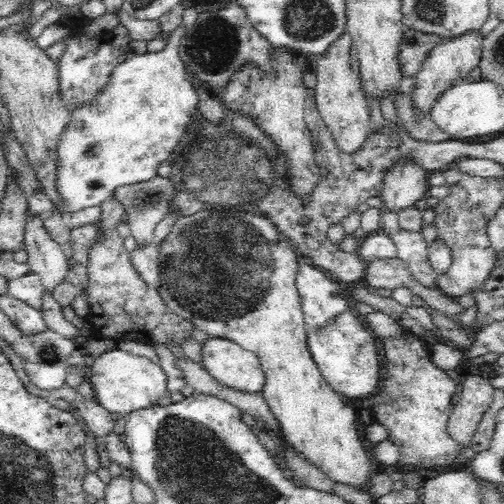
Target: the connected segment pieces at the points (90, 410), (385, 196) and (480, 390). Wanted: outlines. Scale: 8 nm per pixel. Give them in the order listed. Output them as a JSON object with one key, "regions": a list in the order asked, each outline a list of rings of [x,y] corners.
{"regions":[[[[66,384],[53,394],[54,397],[63,398],[70,405],[74,405],[80,411],[80,416],[84,418],[87,427],[94,432],[99,440],[112,432],[116,421],[113,420],[112,414],[102,408],[96,400],[86,400],[82,394],[79,394],[78,391],[70,388]]],[[[404,158],[394,161],[385,174],[385,186],[379,195],[382,206],[397,214],[415,206],[416,202],[428,195],[426,190],[430,175],[416,161],[404,161]]],[[[475,370],[459,380],[462,383],[462,393],[453,406],[447,433],[458,446],[464,448],[471,446],[472,436],[476,434],[483,415],[492,404],[495,388],[491,379],[483,378]]]]}

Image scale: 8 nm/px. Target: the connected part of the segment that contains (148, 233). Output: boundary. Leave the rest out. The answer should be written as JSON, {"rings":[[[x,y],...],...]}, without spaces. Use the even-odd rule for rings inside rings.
{"rings":[[[162,176],[116,188],[113,198],[124,206],[131,235],[138,246],[154,242],[154,228],[171,212],[170,205],[175,195],[175,184]]]}

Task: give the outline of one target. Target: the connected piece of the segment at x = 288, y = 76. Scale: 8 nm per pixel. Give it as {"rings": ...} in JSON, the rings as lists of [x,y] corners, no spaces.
{"rings":[[[273,48],[269,54],[269,69],[260,69],[258,64],[244,64],[240,70],[236,70],[230,77],[225,90],[220,95],[221,106],[235,109],[236,112],[247,113],[251,116],[261,132],[270,137],[270,141],[280,148],[280,153],[288,157],[288,185],[296,197],[306,198],[316,189],[316,184],[320,183],[321,173],[315,160],[315,148],[312,147],[311,130],[305,121],[307,86],[303,81],[304,68],[298,65],[296,54],[290,50]]]}

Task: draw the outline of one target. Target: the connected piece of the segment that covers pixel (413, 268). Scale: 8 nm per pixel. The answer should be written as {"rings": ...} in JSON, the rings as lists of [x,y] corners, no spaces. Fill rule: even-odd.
{"rings":[[[383,226],[380,232],[386,233],[396,243],[397,257],[408,265],[408,269],[417,282],[426,287],[435,286],[437,272],[433,271],[428,261],[429,247],[422,233],[400,229],[397,233],[388,234]]]}

